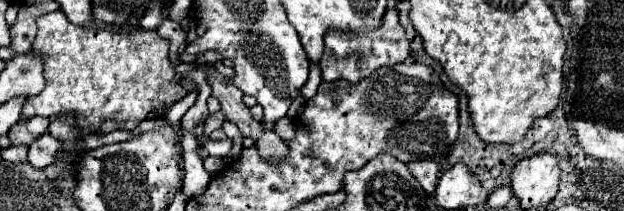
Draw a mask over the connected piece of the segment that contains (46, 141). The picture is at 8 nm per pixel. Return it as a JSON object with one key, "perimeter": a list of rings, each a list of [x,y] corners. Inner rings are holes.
{"perimeter":[[[46,133],[30,145],[28,151],[30,165],[36,169],[44,169],[50,163],[54,163],[54,159],[58,159],[58,151],[62,151],[62,143],[58,143],[52,135]]]}

